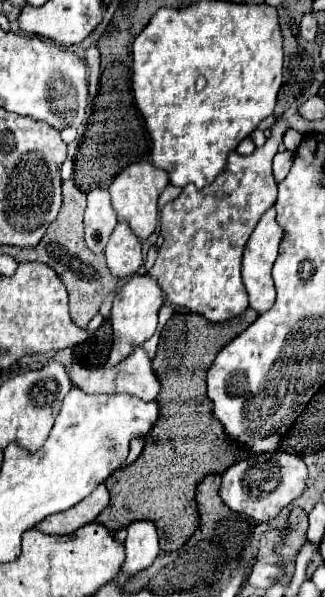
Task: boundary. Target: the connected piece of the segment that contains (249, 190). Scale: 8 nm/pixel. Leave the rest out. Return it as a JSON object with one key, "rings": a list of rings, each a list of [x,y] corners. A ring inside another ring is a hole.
{"rings":[[[275,122],[263,148],[249,156],[231,152],[227,170],[203,190],[185,186],[183,192],[161,210],[161,236],[165,238],[149,276],[159,282],[173,304],[205,316],[209,322],[223,322],[239,316],[247,306],[247,292],[241,282],[241,256],[259,218],[277,200],[277,182],[271,172],[273,156],[283,142],[287,122]]]}

